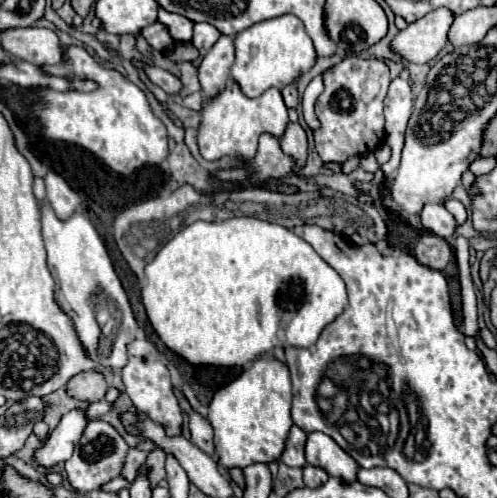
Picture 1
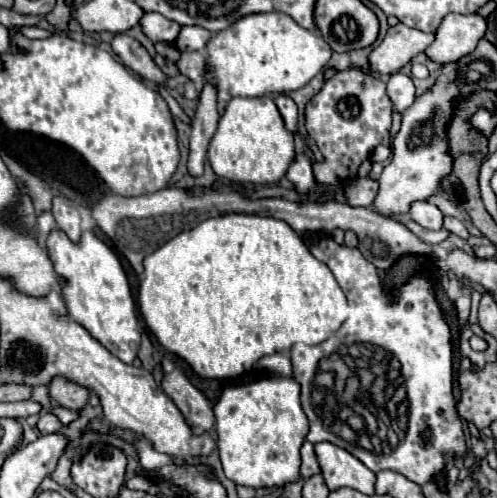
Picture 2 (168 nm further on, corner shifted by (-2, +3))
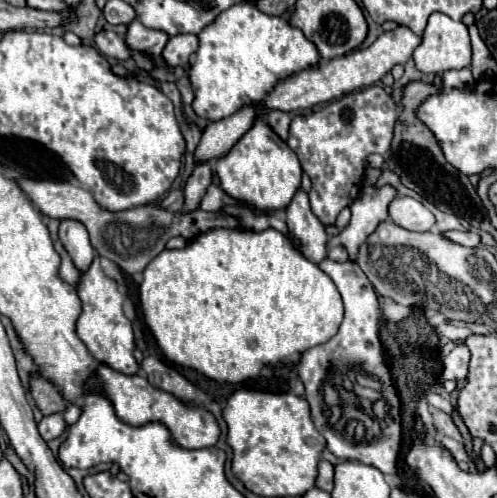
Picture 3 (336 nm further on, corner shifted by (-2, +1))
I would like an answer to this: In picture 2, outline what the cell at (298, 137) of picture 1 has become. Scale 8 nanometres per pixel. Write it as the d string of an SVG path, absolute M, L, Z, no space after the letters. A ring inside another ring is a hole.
M295 154L295 160L291 162L289 170L287 170L287 178L295 184L295 188L305 194L313 184L315 184L315 178L313 178L313 168L311 168L311 160L307 154Z

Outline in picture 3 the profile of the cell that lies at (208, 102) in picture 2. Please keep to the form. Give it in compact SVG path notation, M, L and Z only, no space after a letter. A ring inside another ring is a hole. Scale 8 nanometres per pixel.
M203 162L203 164L195 164L193 174L187 180L185 186L185 206L183 212L191 212L199 208L199 202L203 198L203 194L207 192L211 184L211 164Z

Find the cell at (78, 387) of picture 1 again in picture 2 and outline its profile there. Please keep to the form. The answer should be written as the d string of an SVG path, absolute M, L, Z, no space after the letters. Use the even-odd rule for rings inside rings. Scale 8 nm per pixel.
M57 376L51 380L49 392L51 392L51 398L55 404L61 404L71 410L79 410L79 408L87 406L89 396L91 396L91 392L87 392L87 388L83 388L81 384L75 384L71 380L63 380L63 376Z

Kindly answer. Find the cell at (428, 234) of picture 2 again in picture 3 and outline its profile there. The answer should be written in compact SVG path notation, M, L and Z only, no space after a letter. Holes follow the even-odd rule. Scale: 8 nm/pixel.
M453 230L453 232L445 232L445 236L449 240L453 240L453 242L457 242L457 244L469 246L469 248L475 248L475 246L481 244L481 236L475 234L475 232L471 232L471 230L467 230L467 232L455 232Z

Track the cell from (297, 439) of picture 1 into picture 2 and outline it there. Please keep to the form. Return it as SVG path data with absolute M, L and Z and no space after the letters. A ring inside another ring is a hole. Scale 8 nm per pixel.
M305 440L303 442L303 448L301 448L301 476L303 478L309 478L309 476L313 476L317 472L321 472L321 470L319 470L315 452L313 452L313 444Z

